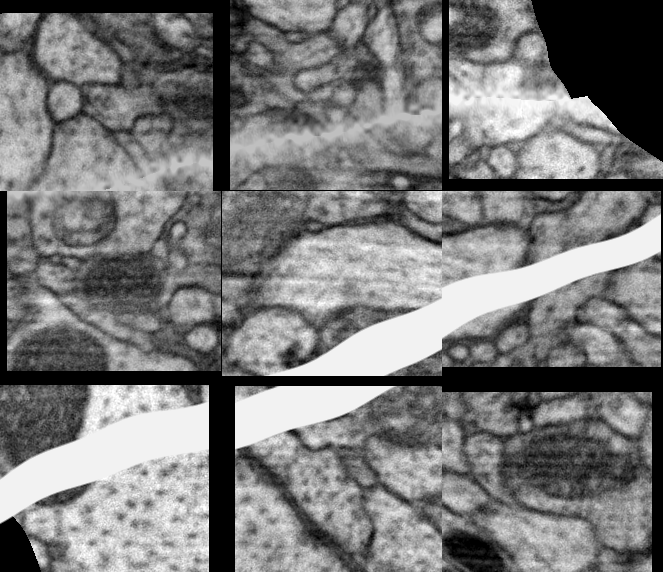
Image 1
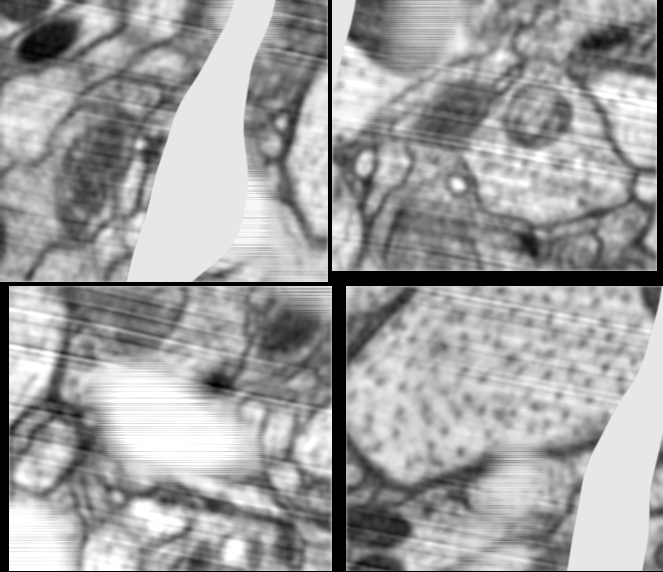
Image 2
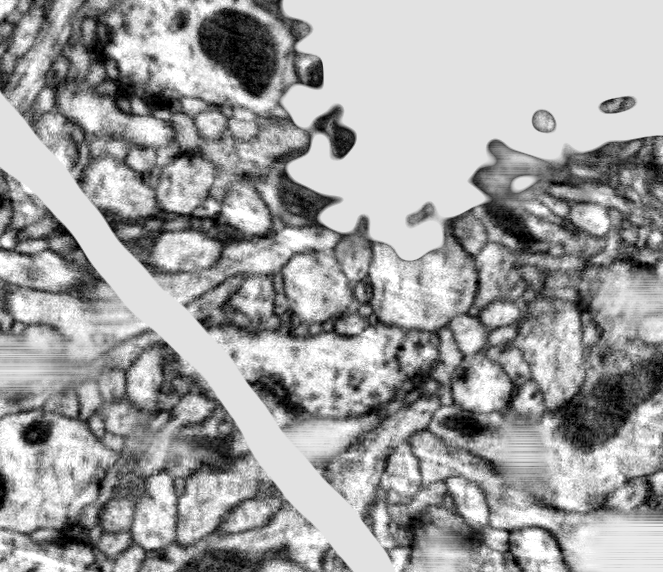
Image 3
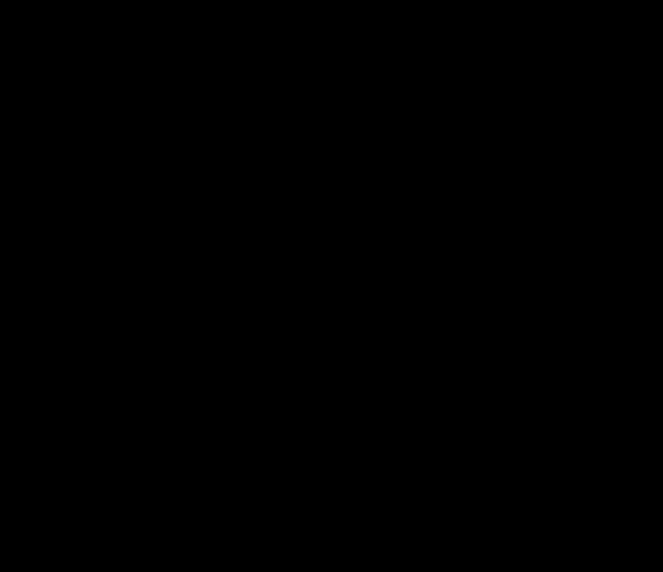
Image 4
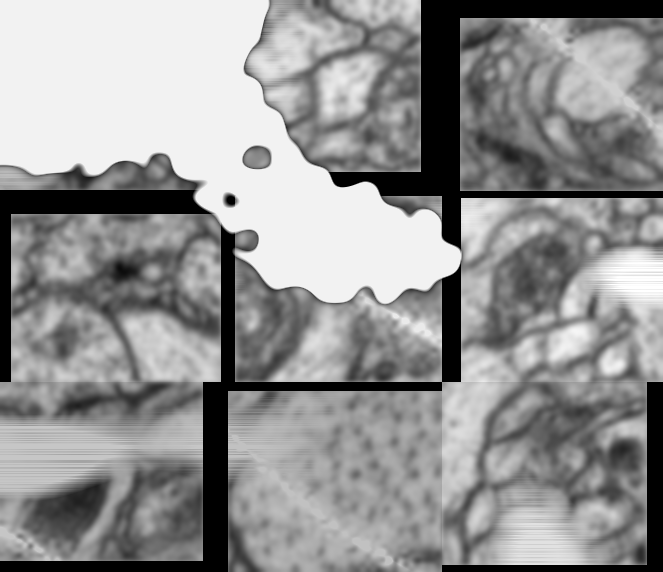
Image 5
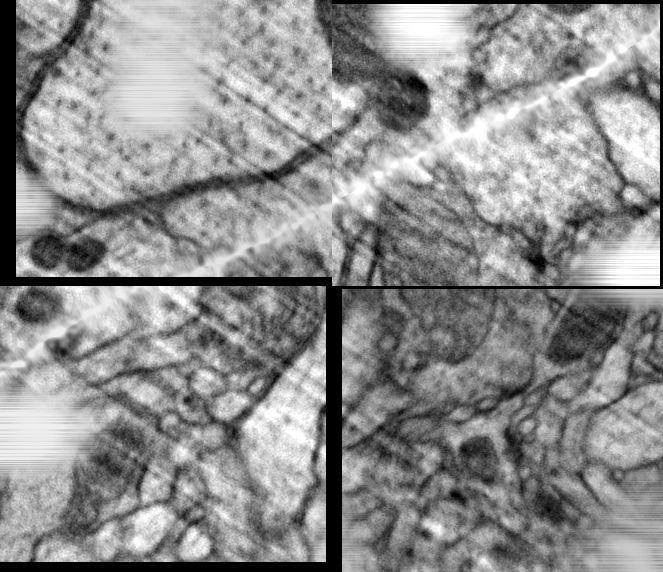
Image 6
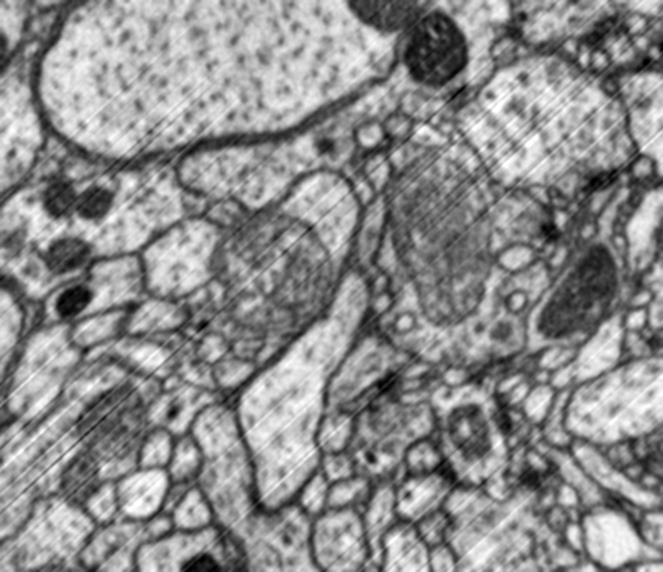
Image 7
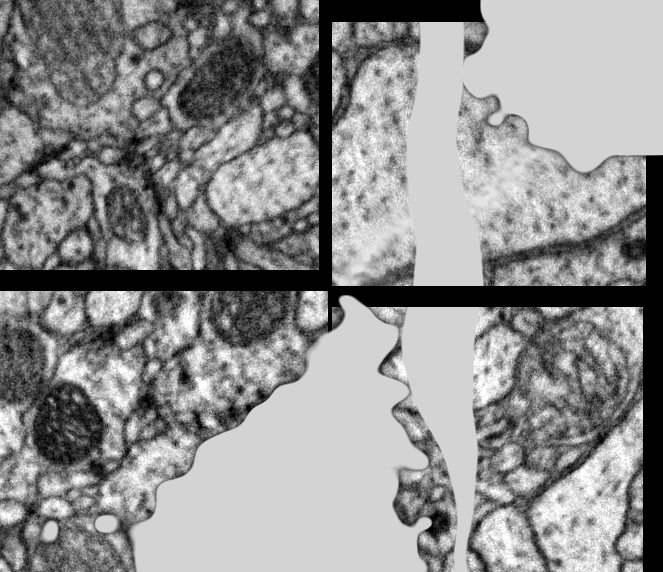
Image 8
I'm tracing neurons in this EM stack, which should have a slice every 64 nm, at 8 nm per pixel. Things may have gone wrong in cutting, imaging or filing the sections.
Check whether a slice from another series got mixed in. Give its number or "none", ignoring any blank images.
3

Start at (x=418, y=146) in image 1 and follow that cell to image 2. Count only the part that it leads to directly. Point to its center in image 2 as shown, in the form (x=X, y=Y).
(x=142, y=475)

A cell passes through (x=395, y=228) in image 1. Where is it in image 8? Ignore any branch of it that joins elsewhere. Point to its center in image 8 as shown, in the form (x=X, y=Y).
(x=581, y=516)

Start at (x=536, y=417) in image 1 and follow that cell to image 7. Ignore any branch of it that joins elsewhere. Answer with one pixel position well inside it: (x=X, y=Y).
(x=159, y=451)

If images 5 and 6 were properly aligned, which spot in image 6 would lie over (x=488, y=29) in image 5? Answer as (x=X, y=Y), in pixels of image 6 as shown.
(x=522, y=381)

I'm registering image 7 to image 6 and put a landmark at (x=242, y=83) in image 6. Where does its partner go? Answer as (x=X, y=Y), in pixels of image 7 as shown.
(x=262, y=39)

